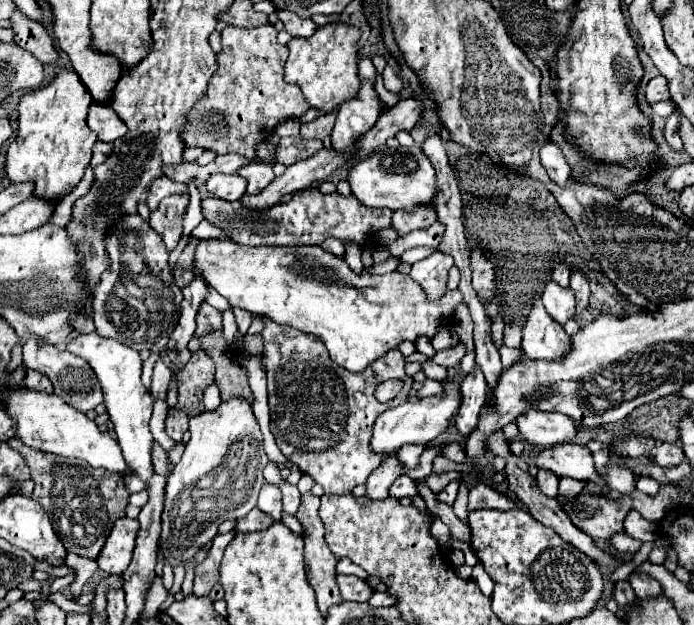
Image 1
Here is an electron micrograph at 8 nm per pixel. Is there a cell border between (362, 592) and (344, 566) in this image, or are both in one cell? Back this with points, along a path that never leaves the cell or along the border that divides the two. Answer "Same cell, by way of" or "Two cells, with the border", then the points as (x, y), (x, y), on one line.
Two cells, with the border (338, 574), (354, 575), (360, 577), (362, 580), (365, 580)

